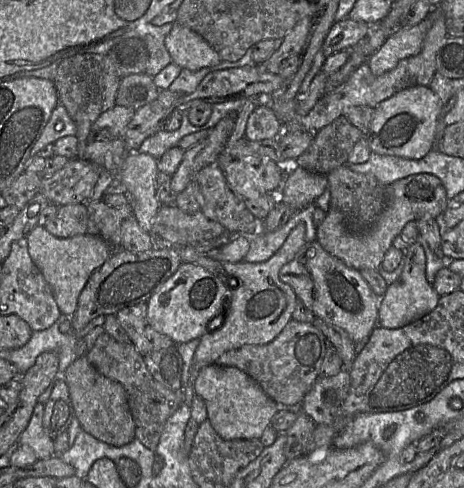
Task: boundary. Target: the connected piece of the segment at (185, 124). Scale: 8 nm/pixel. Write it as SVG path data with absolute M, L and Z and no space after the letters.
M182 111L183 118L181 125L177 130L166 131L160 129L148 138L146 138L139 147L139 153L149 154L156 159L159 159L170 148L178 146L179 141L186 135L201 131L201 126L195 126L188 119L188 111Z

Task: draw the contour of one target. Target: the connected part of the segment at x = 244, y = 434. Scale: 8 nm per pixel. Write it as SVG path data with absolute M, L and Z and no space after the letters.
M211 364L204 367L194 381L194 392L197 397L204 400L207 407L208 420L214 430L224 440L259 439L264 430L271 426L274 415L282 410L261 385L251 378L246 372L237 367Z

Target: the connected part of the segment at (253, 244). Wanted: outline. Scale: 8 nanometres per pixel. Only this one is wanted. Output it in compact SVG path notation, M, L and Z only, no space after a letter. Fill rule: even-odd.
M311 204L296 212L279 229L263 233L254 233L249 240L249 249L244 262L260 263L275 254L288 238L291 231L300 223L306 226L304 239L306 243L317 240L317 228L313 222L316 204Z

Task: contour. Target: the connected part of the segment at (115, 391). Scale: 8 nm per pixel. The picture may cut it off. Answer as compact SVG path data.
M87 356L78 357L63 373L70 399L82 430L97 440L115 447L132 442L135 437L135 422L130 412L123 386L105 377L88 361Z

